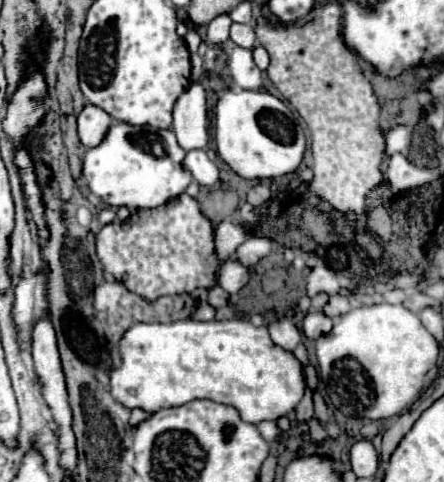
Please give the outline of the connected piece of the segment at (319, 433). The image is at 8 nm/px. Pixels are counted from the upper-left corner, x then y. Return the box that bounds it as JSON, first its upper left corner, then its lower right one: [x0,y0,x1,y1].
[309,418,327,442]

